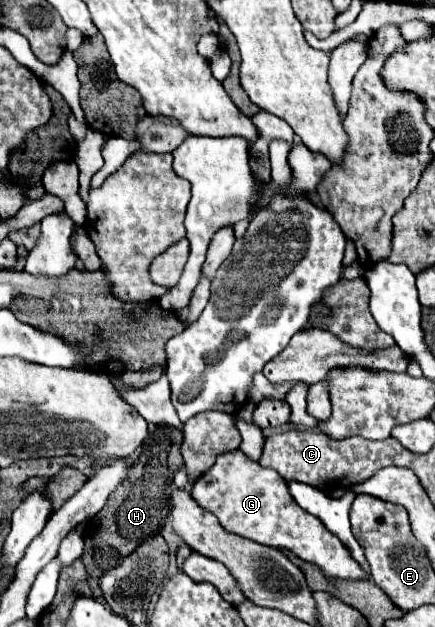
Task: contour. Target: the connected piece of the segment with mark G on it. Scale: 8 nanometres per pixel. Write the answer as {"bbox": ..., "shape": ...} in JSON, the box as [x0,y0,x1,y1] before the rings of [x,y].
{"bbox":[192,449,370,579],"shape":[[[240,449],[220,455],[212,469],[194,483],[192,497],[200,507],[214,513],[220,525],[230,533],[262,545],[288,549],[302,561],[318,565],[322,573],[332,579],[370,579],[370,575],[364,575],[358,561],[354,561],[348,547],[332,535],[316,515],[302,511],[288,493],[288,483],[276,475],[276,471],[248,461]]]}

